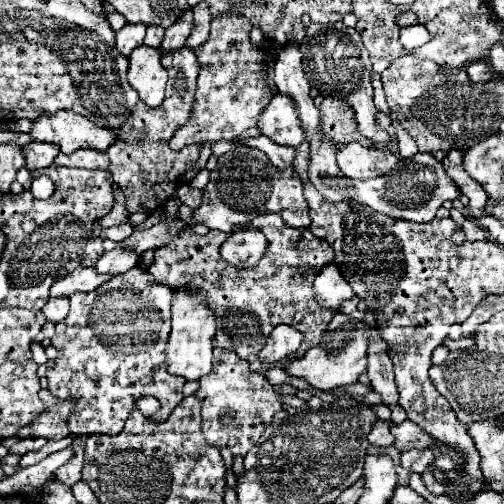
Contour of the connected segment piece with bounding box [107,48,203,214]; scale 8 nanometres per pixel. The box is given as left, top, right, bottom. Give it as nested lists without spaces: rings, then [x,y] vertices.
[[[181,48],[171,54],[163,54],[161,64],[169,72],[163,104],[159,108],[149,108],[147,104],[139,102],[133,108],[127,124],[119,130],[115,144],[107,150],[111,158],[109,172],[113,174],[115,184],[119,184],[119,188],[125,194],[125,208],[129,214],[131,212],[149,214],[161,208],[183,180],[183,174],[199,160],[199,152],[203,146],[203,144],[193,144],[193,146],[189,144],[179,152],[173,152],[169,148],[171,136],[181,128],[181,124],[187,124],[191,116],[193,98],[195,98],[195,78],[199,70],[195,52],[189,48]]]

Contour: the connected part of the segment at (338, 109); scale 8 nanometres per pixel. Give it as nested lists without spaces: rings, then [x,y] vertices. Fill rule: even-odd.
[[[329,96],[321,102],[319,110],[321,110],[321,126],[323,126],[325,134],[335,142],[337,148],[349,140],[355,140],[363,146],[373,146],[371,140],[367,140],[359,134],[351,106]]]

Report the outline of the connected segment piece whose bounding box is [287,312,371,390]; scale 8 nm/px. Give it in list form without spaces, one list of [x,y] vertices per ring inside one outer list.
[[[337,312],[333,316],[333,322],[341,322],[341,324],[335,324],[339,328],[333,330],[333,340],[325,338],[325,348],[323,346],[315,346],[315,348],[307,350],[305,356],[291,360],[291,364],[287,368],[289,374],[303,376],[315,388],[321,388],[321,390],[331,390],[335,386],[353,384],[367,370],[367,348],[369,348],[371,328],[367,328],[361,320],[351,318],[349,314],[343,314],[343,312]]]

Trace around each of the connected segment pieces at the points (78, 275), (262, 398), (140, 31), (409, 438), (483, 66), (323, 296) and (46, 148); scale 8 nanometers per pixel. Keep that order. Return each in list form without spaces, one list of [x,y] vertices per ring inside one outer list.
[[[77,268],[75,272],[67,274],[65,278],[59,278],[51,286],[51,298],[67,298],[75,292],[91,292],[99,288],[103,282],[107,282],[111,276],[107,274],[97,274],[93,268]]]
[[[215,348],[213,370],[199,380],[195,396],[201,402],[201,432],[207,444],[219,452],[227,448],[233,456],[245,456],[259,442],[273,416],[285,408],[281,400],[283,394],[275,392],[265,376],[251,372],[247,360],[241,360],[235,352],[221,348]]]
[[[125,24],[119,32],[115,32],[117,48],[125,56],[129,56],[133,48],[141,46],[143,38],[145,38],[145,26],[143,24]]]
[[[405,420],[401,424],[391,426],[391,434],[395,438],[393,446],[399,452],[407,452],[413,448],[423,450],[423,448],[431,448],[435,444],[435,438],[429,436],[429,432],[423,432],[421,428],[417,428],[417,424],[411,420]]]
[[[475,60],[475,64],[469,64],[467,74],[473,82],[489,82],[493,80],[493,68],[487,60]]]
[[[333,262],[327,264],[323,268],[323,272],[317,274],[313,288],[315,288],[315,300],[319,302],[319,306],[335,310],[335,312],[341,308],[343,302],[347,302],[355,296],[353,290],[349,288],[349,284],[345,282],[345,278],[341,276],[339,266]]]
[[[31,142],[23,146],[25,156],[25,168],[29,172],[35,172],[39,168],[47,168],[53,164],[53,158],[59,154],[59,148],[55,144],[43,144],[43,142]]]

